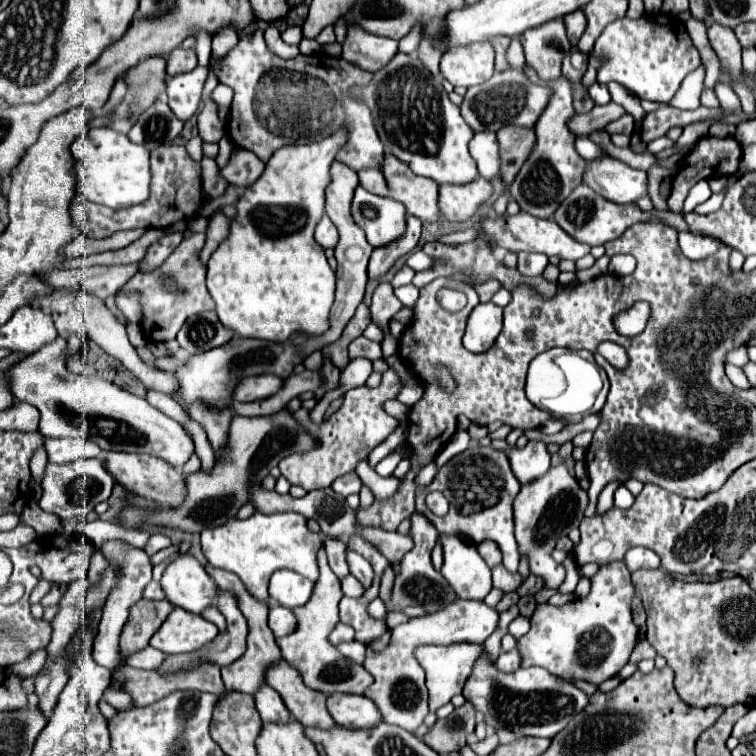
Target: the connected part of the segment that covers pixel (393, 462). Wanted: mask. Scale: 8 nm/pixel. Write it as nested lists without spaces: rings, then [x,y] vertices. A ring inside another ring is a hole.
[[[391,453],[391,455],[387,455],[387,457],[375,467],[375,471],[377,471],[379,475],[393,475],[393,471],[395,471],[395,467],[397,467],[399,461],[401,461],[401,455],[399,455],[399,453]]]

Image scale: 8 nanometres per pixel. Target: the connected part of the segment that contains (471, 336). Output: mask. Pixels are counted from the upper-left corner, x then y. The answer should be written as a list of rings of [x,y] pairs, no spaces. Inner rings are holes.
[[[479,303],[467,319],[467,331],[463,337],[465,349],[473,353],[483,353],[491,349],[501,327],[503,327],[503,309],[497,307],[495,303]]]

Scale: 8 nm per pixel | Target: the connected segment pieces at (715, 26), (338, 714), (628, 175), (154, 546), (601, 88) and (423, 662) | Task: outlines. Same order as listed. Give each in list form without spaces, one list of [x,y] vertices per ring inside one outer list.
[[[711,23],[707,29],[709,41],[717,57],[723,61],[725,67],[731,67],[731,71],[739,71],[741,67],[741,45],[733,33],[733,29],[727,29],[719,23]]]
[[[329,695],[327,709],[345,729],[371,729],[383,721],[379,707],[365,695]]]
[[[603,157],[595,159],[595,163],[587,163],[587,171],[583,181],[593,187],[601,197],[611,199],[619,205],[637,203],[647,195],[647,173],[631,169],[629,165]]]
[[[155,533],[155,535],[149,539],[145,551],[147,551],[149,555],[153,555],[155,551],[159,551],[159,549],[163,549],[163,547],[171,547],[171,539],[169,539],[165,533]]]
[[[593,83],[589,87],[589,95],[595,101],[595,105],[605,105],[605,103],[611,101],[611,95],[607,91],[607,85],[601,85],[601,83]]]
[[[453,643],[447,647],[439,647],[439,645],[423,645],[415,649],[415,657],[419,661],[419,665],[425,669],[427,673],[427,689],[429,689],[429,711],[435,713],[437,707],[445,705],[451,701],[451,697],[459,695],[463,691],[463,683],[467,679],[467,675],[471,673],[471,667],[475,663],[475,659],[479,657],[479,651],[483,647],[481,645],[473,645],[473,643]]]

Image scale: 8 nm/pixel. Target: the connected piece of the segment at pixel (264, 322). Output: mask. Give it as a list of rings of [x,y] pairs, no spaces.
[[[343,123],[335,133],[315,143],[295,143],[277,149],[267,161],[263,175],[237,201],[237,217],[231,221],[231,233],[207,263],[207,289],[215,301],[219,321],[239,337],[285,343],[293,333],[323,335],[329,329],[329,309],[337,277],[327,263],[323,247],[315,243],[313,231],[325,211],[325,187],[331,183],[329,167],[347,139],[349,127]]]

